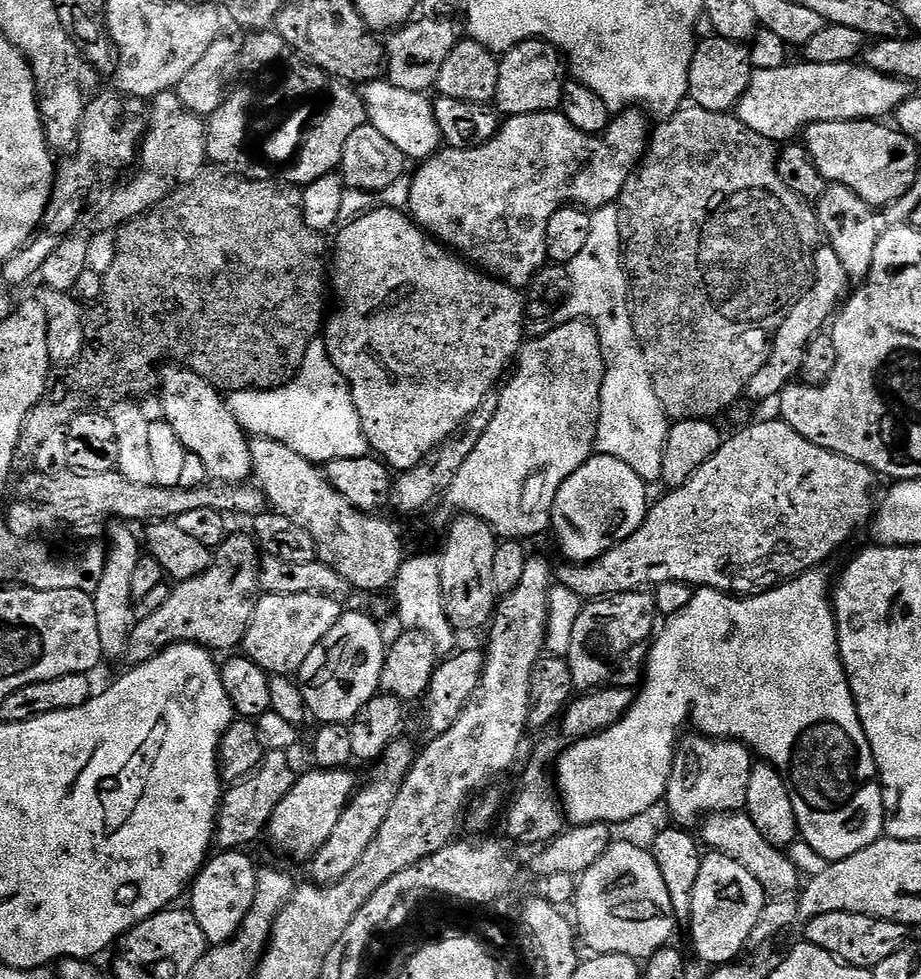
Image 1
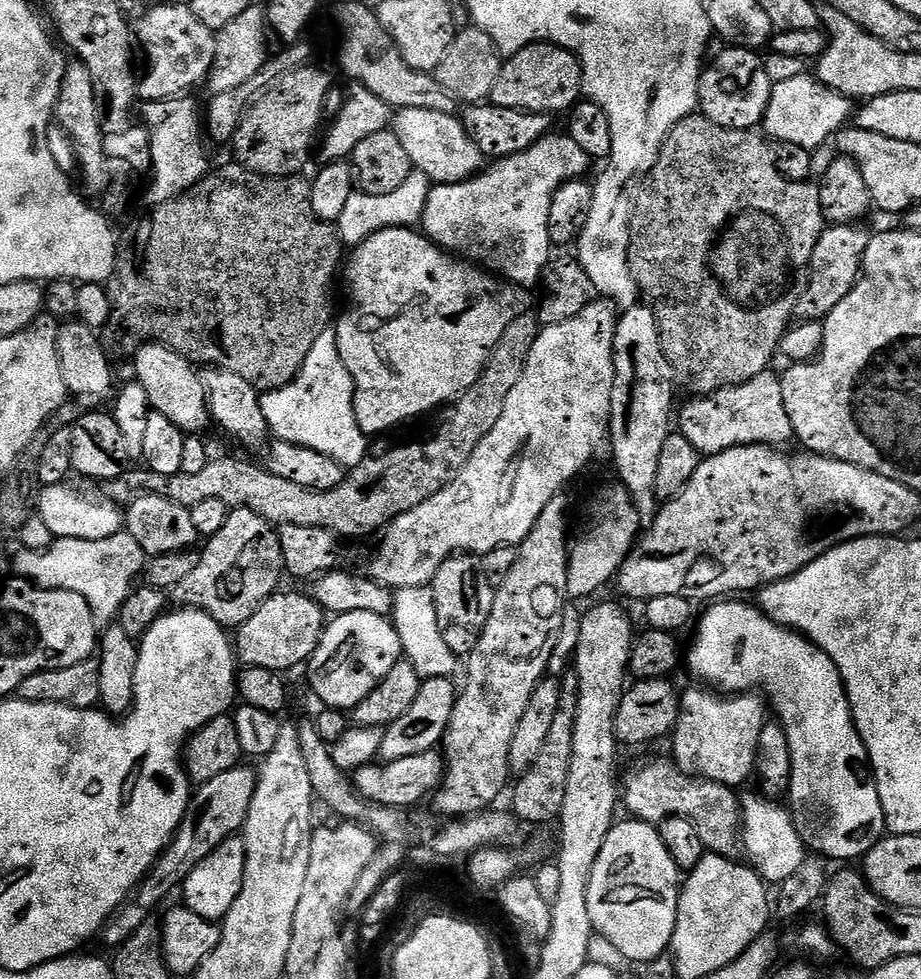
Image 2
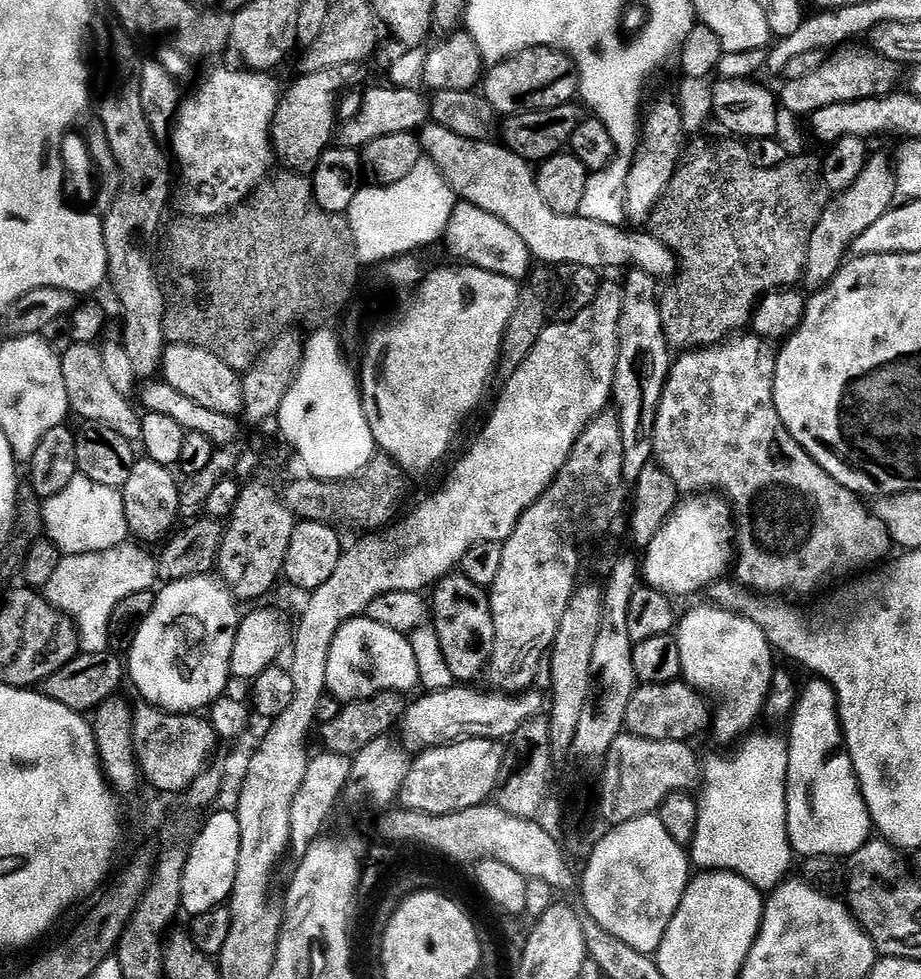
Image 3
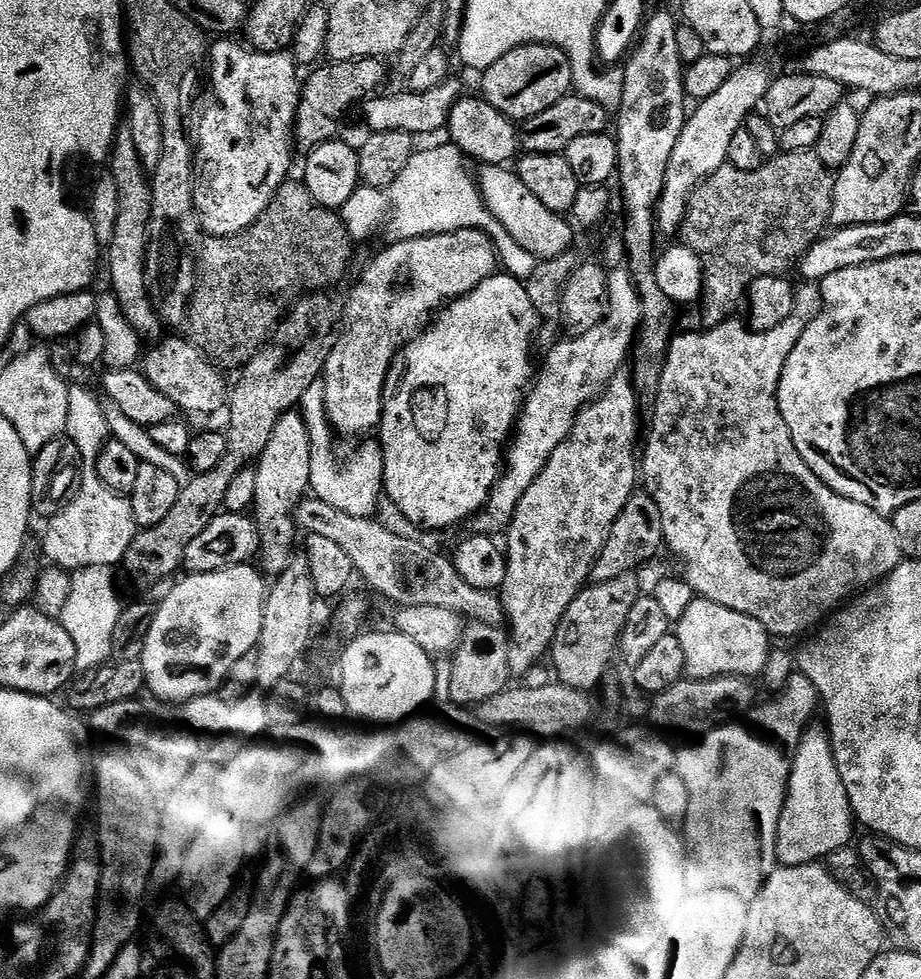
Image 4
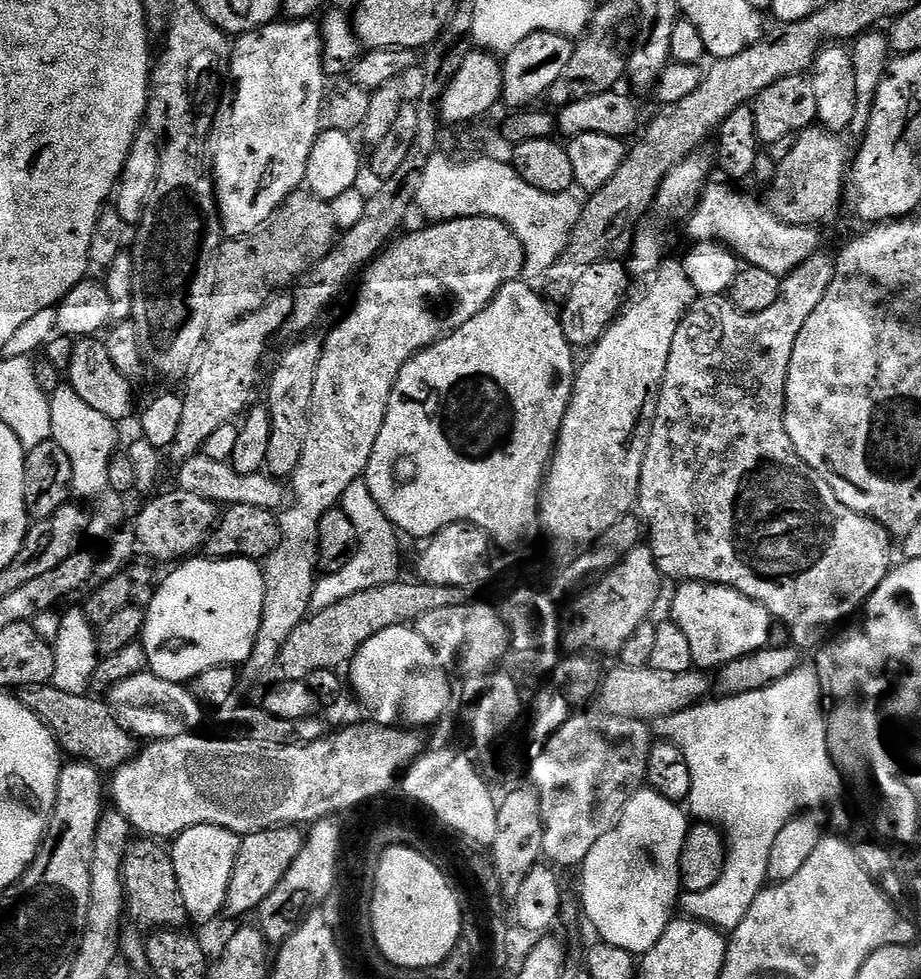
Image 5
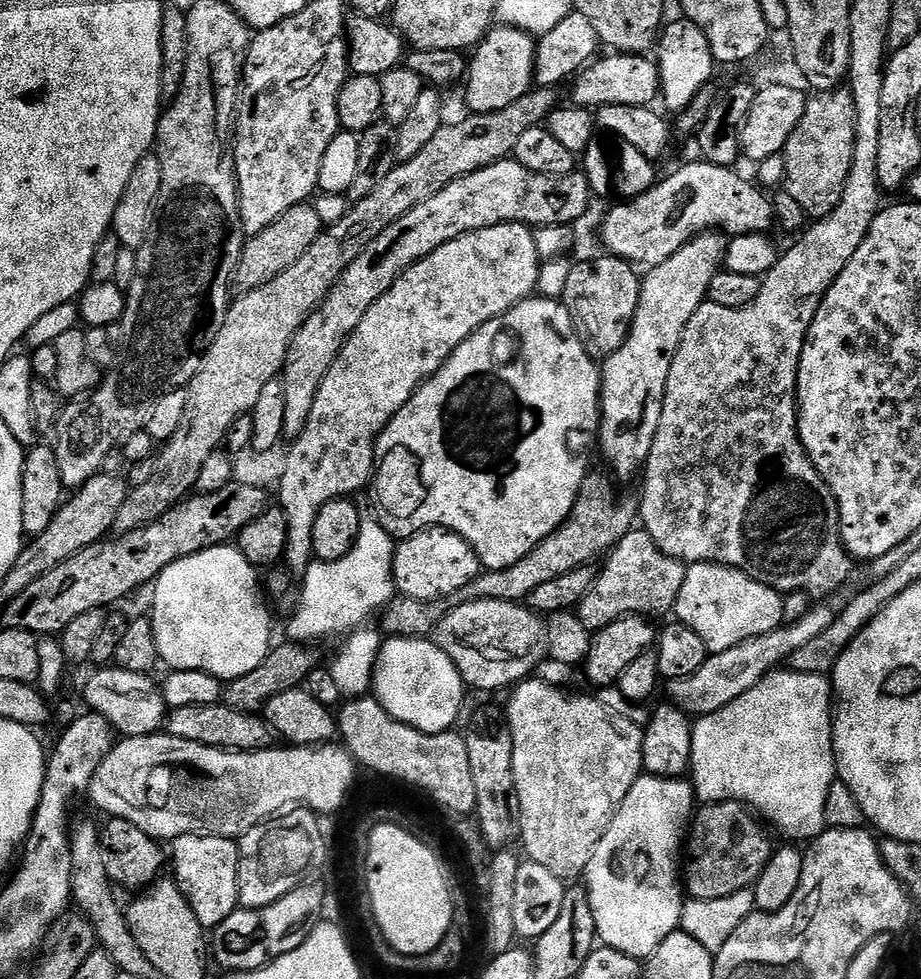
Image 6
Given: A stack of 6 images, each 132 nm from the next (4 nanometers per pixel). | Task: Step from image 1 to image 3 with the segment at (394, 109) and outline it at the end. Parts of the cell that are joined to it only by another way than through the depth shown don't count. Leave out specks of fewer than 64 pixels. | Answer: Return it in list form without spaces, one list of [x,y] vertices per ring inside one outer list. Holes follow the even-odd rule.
[[[434,122],[425,124],[418,132],[423,155],[444,175],[449,188],[465,204],[473,204],[506,222],[518,234],[533,257],[544,264],[573,264],[597,270],[624,268],[648,272],[654,277],[671,277],[677,271],[676,256],[661,240],[644,230],[628,230],[606,222],[594,222],[581,216],[559,216],[546,206],[538,194],[536,173],[529,161],[514,154],[503,143],[467,140],[454,130],[446,130]]]

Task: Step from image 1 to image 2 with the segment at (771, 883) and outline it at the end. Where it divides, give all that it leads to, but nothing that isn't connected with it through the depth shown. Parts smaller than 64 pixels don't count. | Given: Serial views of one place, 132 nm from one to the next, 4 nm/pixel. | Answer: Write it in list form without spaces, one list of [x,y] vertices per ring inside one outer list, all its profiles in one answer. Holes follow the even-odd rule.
[[[665,758],[646,765],[637,776],[629,778],[628,785],[622,788],[622,804],[628,807],[629,817],[657,826],[671,816],[681,816],[698,830],[698,838],[702,838],[709,853],[731,857],[732,851],[742,844],[742,800],[736,795],[726,784],[684,775],[671,759]]]

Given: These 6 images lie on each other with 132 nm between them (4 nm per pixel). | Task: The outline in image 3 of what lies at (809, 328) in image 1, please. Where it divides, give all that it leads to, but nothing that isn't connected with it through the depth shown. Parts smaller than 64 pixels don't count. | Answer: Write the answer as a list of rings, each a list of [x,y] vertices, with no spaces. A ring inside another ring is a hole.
[[[869,155],[868,165],[862,170],[862,174],[858,174],[858,182],[825,203],[824,213],[818,218],[818,226],[814,226],[814,234],[810,234],[810,246],[806,250],[806,266],[802,277],[803,287],[809,293],[821,292],[840,273],[856,236],[869,226],[874,226],[874,222],[878,222],[878,218],[882,218],[882,214],[893,207],[896,199],[896,178],[889,161],[887,164],[880,156]]]

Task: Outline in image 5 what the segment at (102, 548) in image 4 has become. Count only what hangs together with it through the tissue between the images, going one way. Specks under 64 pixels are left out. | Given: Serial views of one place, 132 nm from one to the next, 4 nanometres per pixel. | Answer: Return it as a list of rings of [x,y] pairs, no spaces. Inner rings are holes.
[[[62,384],[56,392],[53,391],[51,397],[51,430],[53,439],[58,442],[60,446],[67,452],[72,464],[72,488],[75,495],[84,498],[100,498],[104,495],[104,502],[99,508],[98,512],[94,512],[89,517],[88,531],[90,536],[98,538],[97,540],[105,539],[113,530],[120,527],[126,519],[126,511],[124,512],[125,500],[119,493],[110,493],[109,486],[109,462],[115,456],[118,444],[118,430],[117,423],[106,418],[106,416],[98,410],[91,408],[88,403],[83,402],[82,398],[78,396],[71,385]]]

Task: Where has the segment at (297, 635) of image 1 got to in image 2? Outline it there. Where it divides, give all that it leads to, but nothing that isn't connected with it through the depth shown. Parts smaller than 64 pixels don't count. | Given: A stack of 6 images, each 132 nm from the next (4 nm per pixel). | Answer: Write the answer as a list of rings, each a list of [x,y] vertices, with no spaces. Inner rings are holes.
[[[278,590],[244,624],[241,624],[234,636],[234,652],[241,665],[249,668],[261,668],[262,670],[274,670],[281,674],[288,674],[291,668],[296,668],[299,664],[307,665],[316,652],[317,646],[326,627],[326,613],[311,595],[299,596],[296,592],[284,592]]]

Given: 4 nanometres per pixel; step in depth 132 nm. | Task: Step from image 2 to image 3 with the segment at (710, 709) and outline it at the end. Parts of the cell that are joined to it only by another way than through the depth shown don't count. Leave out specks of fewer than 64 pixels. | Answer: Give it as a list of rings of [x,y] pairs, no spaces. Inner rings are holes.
[[[708,607],[712,608],[692,608],[685,616],[683,613],[674,635],[682,654],[681,677],[702,697],[716,699],[716,712],[714,708],[710,716],[710,732],[716,735],[718,743],[728,744],[751,733],[756,719],[757,722],[761,719],[771,690],[774,649],[764,631],[750,618],[729,612],[727,608]]]

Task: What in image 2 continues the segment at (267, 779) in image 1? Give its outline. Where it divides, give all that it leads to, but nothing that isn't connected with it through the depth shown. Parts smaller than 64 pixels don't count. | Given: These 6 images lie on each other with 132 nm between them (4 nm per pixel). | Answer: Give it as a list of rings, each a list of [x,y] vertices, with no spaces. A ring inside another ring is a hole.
[[[237,766],[226,770],[226,774],[218,774],[218,778],[210,778],[210,782],[199,785],[188,801],[188,809],[184,821],[178,826],[176,839],[168,845],[168,849],[161,854],[156,864],[144,877],[134,898],[129,899],[115,917],[104,926],[102,940],[109,944],[112,950],[125,944],[132,937],[138,926],[145,924],[153,915],[152,908],[156,908],[172,891],[179,889],[190,878],[194,866],[202,862],[202,858],[210,858],[222,842],[229,840],[243,829],[246,814],[250,814],[250,802],[254,802],[254,790],[258,779],[255,767],[244,768]]]

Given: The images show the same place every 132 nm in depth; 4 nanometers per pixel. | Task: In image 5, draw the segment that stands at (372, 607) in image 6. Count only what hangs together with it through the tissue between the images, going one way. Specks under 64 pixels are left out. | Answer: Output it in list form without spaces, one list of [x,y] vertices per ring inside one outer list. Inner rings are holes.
[[[363,479],[355,480],[346,490],[342,501],[344,513],[354,522],[358,530],[360,546],[356,549],[354,558],[342,566],[342,570],[325,573],[317,579],[315,592],[312,595],[313,611],[320,611],[336,602],[348,598],[351,594],[361,593],[362,590],[374,589],[375,586],[382,586],[399,579],[400,572],[400,540],[397,529],[382,514],[378,502],[370,494],[367,483]]]

